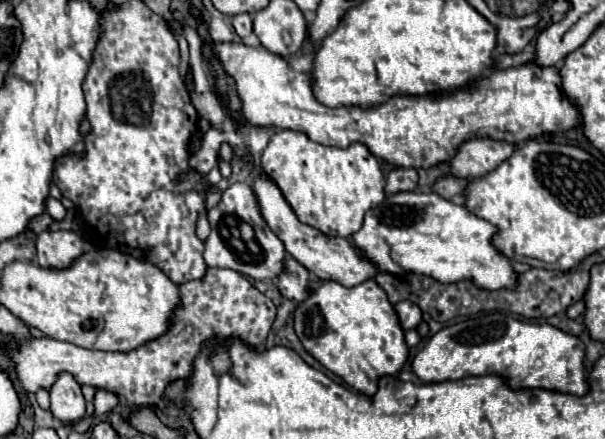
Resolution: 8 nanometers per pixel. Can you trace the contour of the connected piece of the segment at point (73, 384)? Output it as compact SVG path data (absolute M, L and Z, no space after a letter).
M58 373L58 379L50 387L52 413L60 421L78 421L84 417L84 397L78 381L70 373Z

